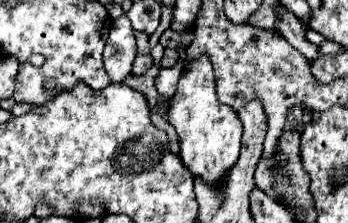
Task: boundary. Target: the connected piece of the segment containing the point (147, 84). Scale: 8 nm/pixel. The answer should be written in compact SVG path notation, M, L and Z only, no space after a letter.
M162 45L154 47L154 49L152 49L152 59L154 59L152 67L150 67L146 73L142 73L142 75L128 75L128 77L124 79L124 85L132 87L132 89L138 89L140 93L144 93L146 99L148 99L148 103L150 103L150 109L152 109L154 113L160 113L160 115L164 115L164 113L162 113L160 107L158 107L158 97L160 97L160 93L156 91L154 81L156 81L158 71L160 71L160 59L162 59L162 55L164 55L164 47L162 47Z

